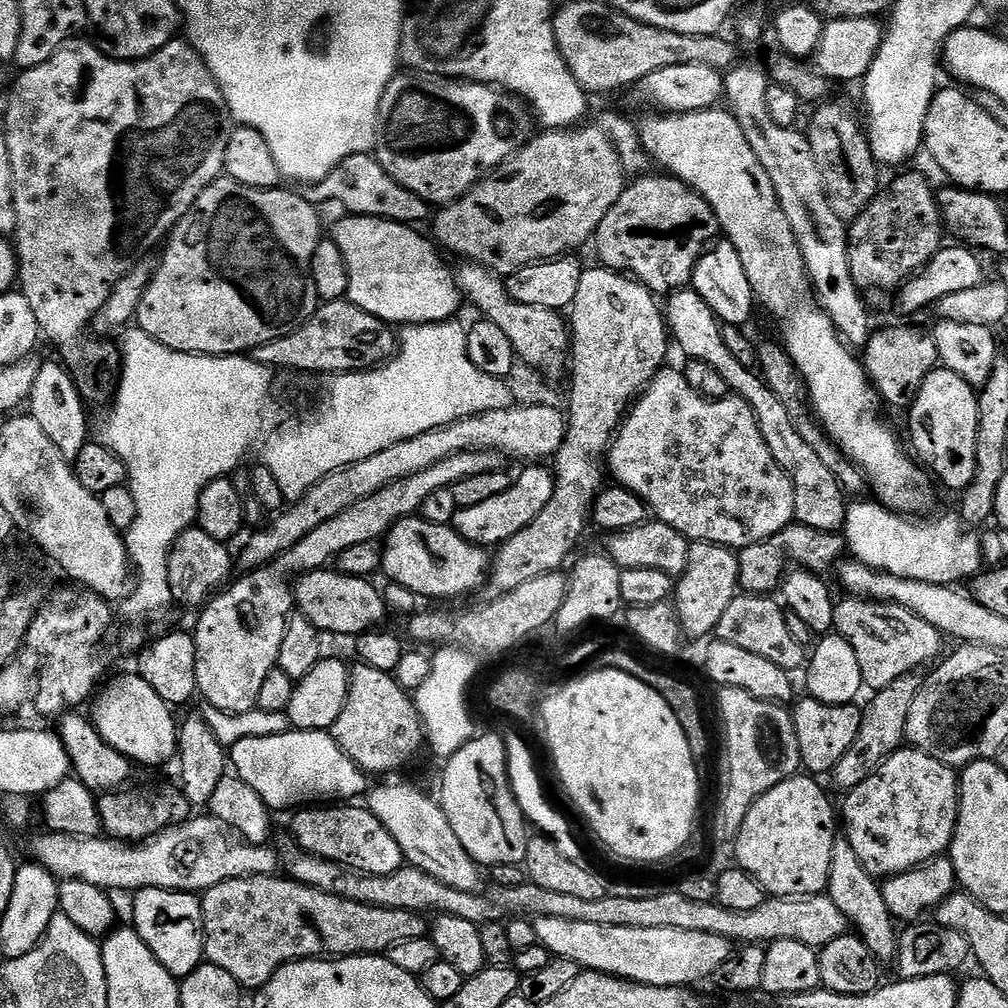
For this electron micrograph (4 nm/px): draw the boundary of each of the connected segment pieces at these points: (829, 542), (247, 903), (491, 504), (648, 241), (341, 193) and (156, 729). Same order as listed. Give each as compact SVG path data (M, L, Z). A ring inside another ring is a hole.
M793 522L778 530L778 534L774 534L770 539L739 549L738 555L740 588L753 596L766 596L775 593L775 588L777 591L781 587L786 573L796 565L813 572L815 576L831 577L831 572L833 575L845 559L846 545L840 532L813 530L811 526L802 526Z
M280 874L247 876L220 882L203 893L200 905L204 919L205 961L226 970L226 974L237 980L244 990L264 988L266 982L274 978L276 971L295 960L384 954L402 942L410 942L410 938L422 938L430 932L429 921L421 913L350 902Z
M528 466L521 476L517 475L513 479L512 485L506 491L498 494L498 498L490 498L479 506L457 508L451 527L455 528L456 533L462 538L481 546L502 545L510 538L514 538L518 530L526 530L526 526L530 526L530 522L534 522L534 518L542 514L546 502L550 502L554 494L553 473L549 469L547 472L546 469L540 467L544 466Z
M667 174L646 175L633 179L625 187L624 193L618 198L610 214L602 218L594 237L596 256L600 259L597 261L603 267L635 276L654 293L671 294L691 285L692 271L699 262L700 255L721 235L720 223L706 198L702 198L688 184Z
M351 155L334 168L322 181L310 182L299 189L300 196L306 202L323 206L326 202L336 202L351 215L378 217L392 220L398 224L419 225L418 222L429 221L432 216L431 205L412 191L406 190L391 178L380 161L373 155Z
M132 674L120 676L103 688L104 685L99 689L98 698L90 704L90 719L101 738L128 757L133 765L160 768L163 764L173 763L177 759L178 720L172 717L173 709L158 698L150 682Z

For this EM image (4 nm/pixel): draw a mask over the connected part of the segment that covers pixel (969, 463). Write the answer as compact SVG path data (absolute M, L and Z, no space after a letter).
M937 366L922 382L918 398L907 409L908 436L919 463L941 485L945 484L955 494L974 482L974 466L978 458L978 402L977 389L970 387L966 378L958 378L954 370Z

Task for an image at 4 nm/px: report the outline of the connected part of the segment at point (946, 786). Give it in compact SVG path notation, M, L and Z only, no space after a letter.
M905 746L891 756L885 764L862 786L851 789L842 808L842 832L854 846L858 862L866 866L871 876L887 878L918 868L921 864L943 856L952 847L956 833L956 819L960 813L960 785L958 776L949 765L938 762L930 754L920 752L914 747Z

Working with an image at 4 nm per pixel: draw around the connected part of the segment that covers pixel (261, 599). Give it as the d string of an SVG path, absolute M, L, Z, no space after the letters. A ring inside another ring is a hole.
M470 450L450 454L450 458L442 458L442 462L434 462L434 466L426 470L418 470L418 474L402 478L378 490L378 494L370 494L370 498L362 498L362 502L354 502L350 510L342 510L338 518L330 518L330 522L322 522L318 530L310 530L302 542L290 546L290 550L271 564L249 571L237 584L229 583L223 591L213 595L203 605L200 621L194 627L196 690L201 697L205 696L207 706L226 713L248 712L256 708L262 681L276 667L282 650L282 634L286 634L288 618L294 612L294 588L290 583L293 578L331 565L346 546L358 546L361 542L376 542L387 537L395 524L417 515L422 502L426 502L430 494L451 489L462 482L462 478L505 471L504 463L506 457L502 452Z

